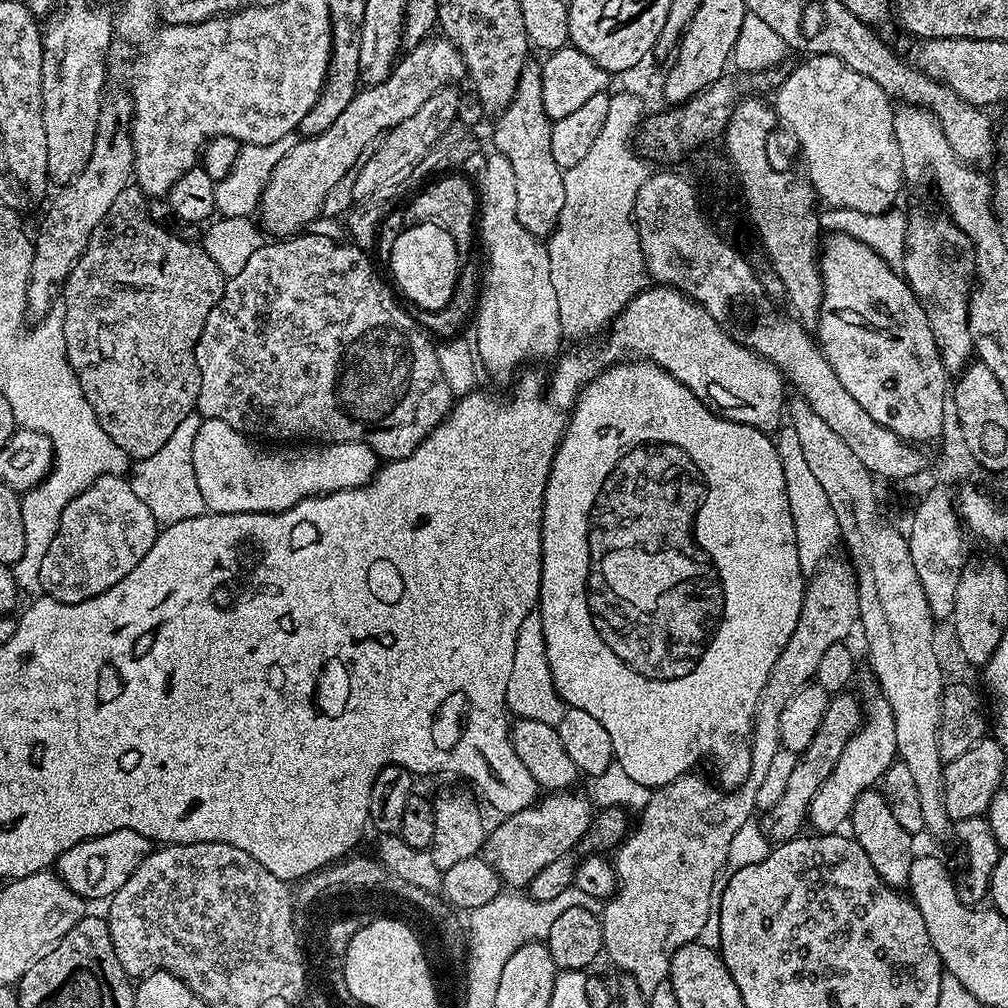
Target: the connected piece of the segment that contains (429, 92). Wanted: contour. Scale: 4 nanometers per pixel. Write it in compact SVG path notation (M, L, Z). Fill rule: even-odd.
M433 34L418 42L418 46L407 49L385 80L361 87L350 106L342 110L342 115L327 130L317 136L297 139L282 162L274 166L258 209L263 231L273 232L271 235L276 238L287 238L307 229L311 225L308 223L321 215L326 194L330 194L332 187L361 163L365 153L389 128L398 126L398 122L406 122L406 118L423 106L426 98L455 85L455 80L463 81L465 76L462 54L443 35Z

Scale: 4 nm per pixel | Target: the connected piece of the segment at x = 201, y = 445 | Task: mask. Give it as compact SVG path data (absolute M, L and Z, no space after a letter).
M203 419L191 448L191 461L204 507L214 513L281 512L310 496L371 484L378 457L362 442L284 446L268 452L221 419Z

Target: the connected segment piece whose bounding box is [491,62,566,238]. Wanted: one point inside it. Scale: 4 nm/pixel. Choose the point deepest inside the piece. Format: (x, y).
(522, 131)

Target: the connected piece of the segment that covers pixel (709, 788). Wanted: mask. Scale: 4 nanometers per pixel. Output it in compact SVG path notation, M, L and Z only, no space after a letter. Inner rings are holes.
M829 558L811 573L810 579L804 585L804 597L802 598L802 614L798 614L798 626L794 626L794 634L790 634L790 642L786 642L786 646L782 650L782 654L778 654L778 662L774 662L774 670L770 674L770 678L766 682L766 686L760 695L760 701L756 707L756 715L752 717L752 730L750 733L750 747L752 749L752 769L748 777L744 779L743 784L735 790L724 791L721 790L715 783L707 784L702 777L697 774L689 774L687 776L679 776L674 782L670 782L666 786L655 789L651 793L652 796L644 804L644 813L640 816L640 825L635 825L635 828L626 836L623 842L615 849L614 863L616 866L616 895L611 900L607 901L604 906L604 911L600 916L600 925L602 926L602 938L604 939L603 955L609 956L618 967L624 971L623 975L629 980L633 980L638 986L638 990L644 997L649 997L654 994L654 990L658 985L665 983L668 978L668 970L672 955L675 954L679 948L687 944L699 941L700 931L702 926L706 926L706 918L710 914L710 910L714 907L714 893L718 888L718 880L716 884L716 875L720 871L725 871L728 863L728 851L730 850L730 842L734 842L736 837L740 835L740 829L749 823L748 820L752 816L752 812L757 811L756 795L758 794L757 780L761 780L766 775L766 770L770 766L770 761L773 760L774 754L778 754L781 750L780 743L780 719L782 718L782 710L786 706L786 702L792 697L799 688L804 687L817 675L819 670L819 662L822 660L822 654L826 652L830 646L847 641L847 636L851 634L852 627L857 627L860 619L860 611L858 610L858 586L856 585L856 573L852 570L851 563L845 562L843 559Z

